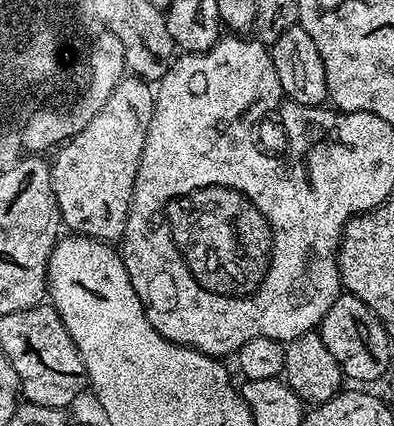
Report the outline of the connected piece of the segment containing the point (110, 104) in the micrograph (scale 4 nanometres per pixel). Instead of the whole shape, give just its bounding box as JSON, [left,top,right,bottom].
[50,76,153,243]

